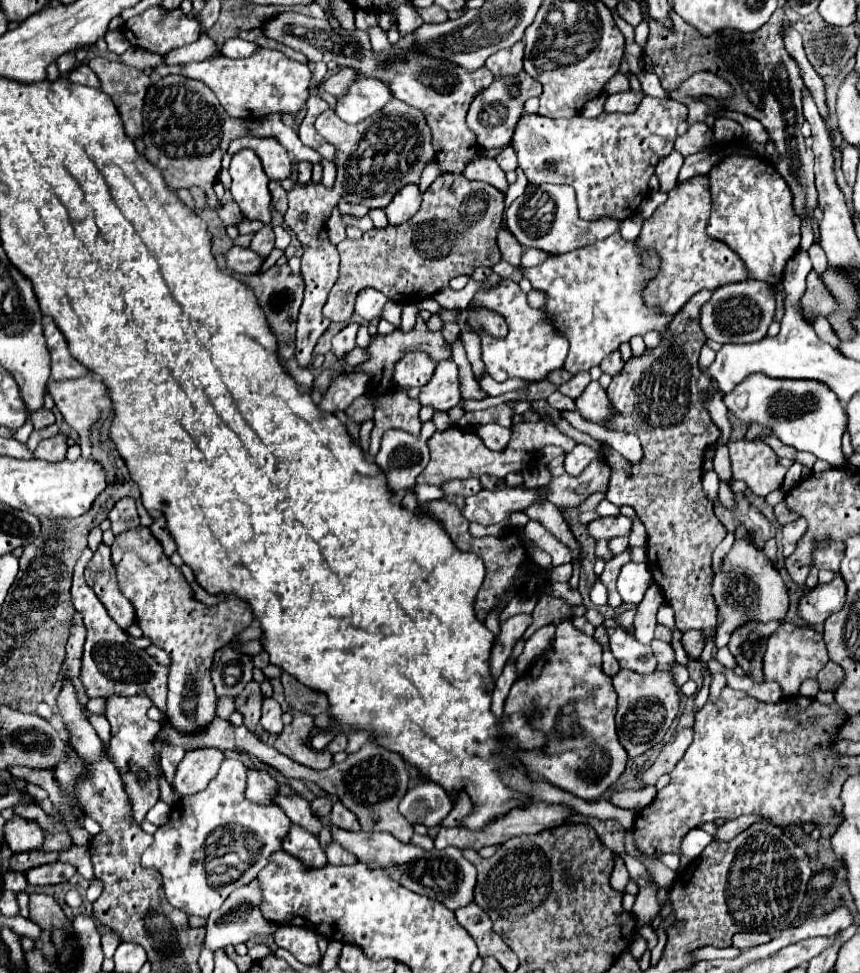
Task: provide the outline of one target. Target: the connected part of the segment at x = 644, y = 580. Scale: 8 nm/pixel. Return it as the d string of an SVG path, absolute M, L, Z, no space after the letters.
M626 563L618 575L618 593L626 603L640 603L650 583L652 575L646 563Z

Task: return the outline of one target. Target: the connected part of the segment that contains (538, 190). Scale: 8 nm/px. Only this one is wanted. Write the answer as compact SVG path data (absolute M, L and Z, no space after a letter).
M528 183L526 191L518 199L514 199L512 205L506 209L504 219L508 229L512 231L512 235L518 239L522 247L528 247L528 249L534 247L554 255L562 255L562 253L586 247L594 241L606 239L618 229L616 219L606 219L606 217L596 221L580 219L574 189L570 185L552 185L552 183L544 183L544 185Z

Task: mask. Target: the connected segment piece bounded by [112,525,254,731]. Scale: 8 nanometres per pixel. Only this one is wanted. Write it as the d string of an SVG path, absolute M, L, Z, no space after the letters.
M134 527L120 535L112 545L112 563L118 571L122 595L136 609L136 623L152 645L164 649L170 657L168 701L166 711L174 727L204 727L216 711L218 697L210 681L210 663L214 651L222 649L238 633L242 633L254 619L250 605L244 599L232 599L214 606L194 599L190 585L182 571L164 555L160 541L148 527Z

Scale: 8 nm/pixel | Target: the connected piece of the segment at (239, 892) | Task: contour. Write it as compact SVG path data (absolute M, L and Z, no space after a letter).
M258 879L248 883L248 885L242 885L242 887L234 889L230 893L230 897L224 901L224 905L208 917L208 923L206 923L206 945L212 951L216 951L216 949L222 949L222 947L228 947L228 945L246 943L252 937L270 937L270 935L274 935L276 929L278 929L278 923L268 921L262 915L260 907L262 907L262 887L260 887Z

